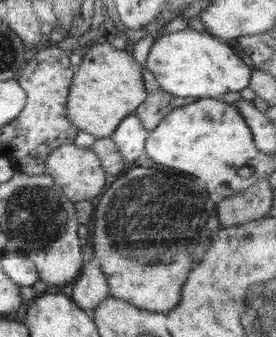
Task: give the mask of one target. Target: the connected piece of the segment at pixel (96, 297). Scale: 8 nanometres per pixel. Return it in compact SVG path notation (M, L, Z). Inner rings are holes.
M92 261L83 264L71 296L74 303L83 310L94 309L109 295L109 283L102 271Z

